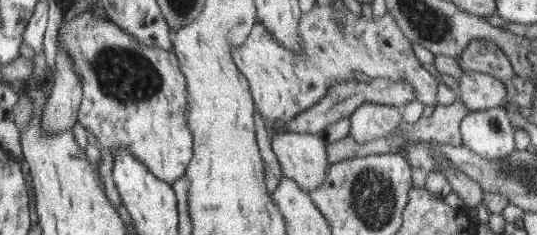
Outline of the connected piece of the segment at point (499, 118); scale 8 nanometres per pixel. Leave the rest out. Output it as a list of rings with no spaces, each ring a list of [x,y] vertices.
[[[504,107],[473,111],[460,122],[462,144],[488,160],[499,161],[514,151],[515,129]]]

